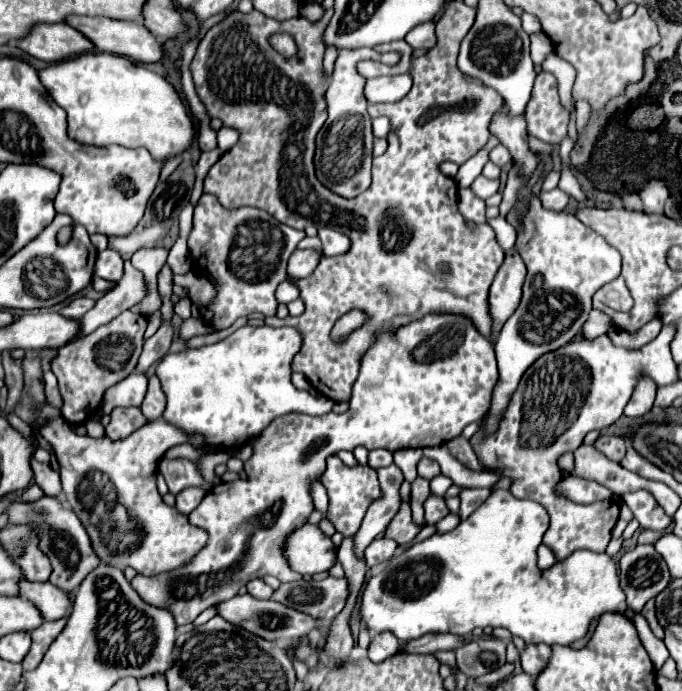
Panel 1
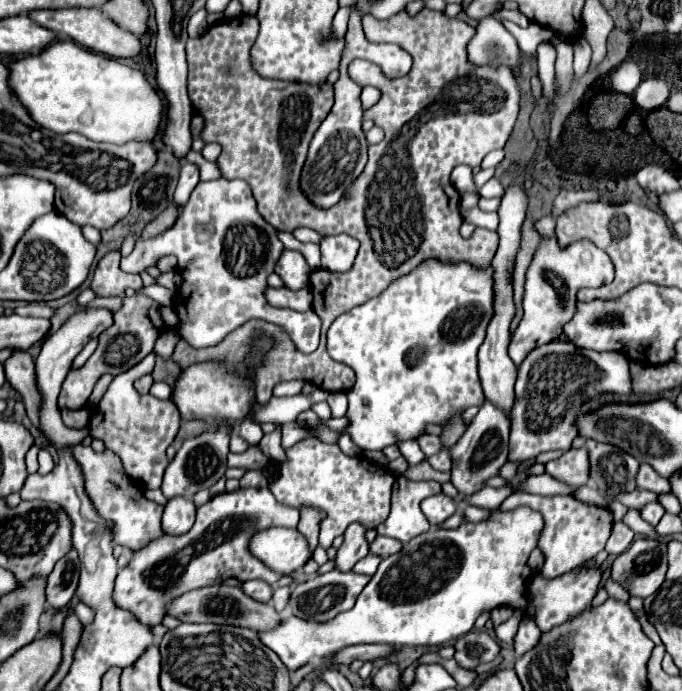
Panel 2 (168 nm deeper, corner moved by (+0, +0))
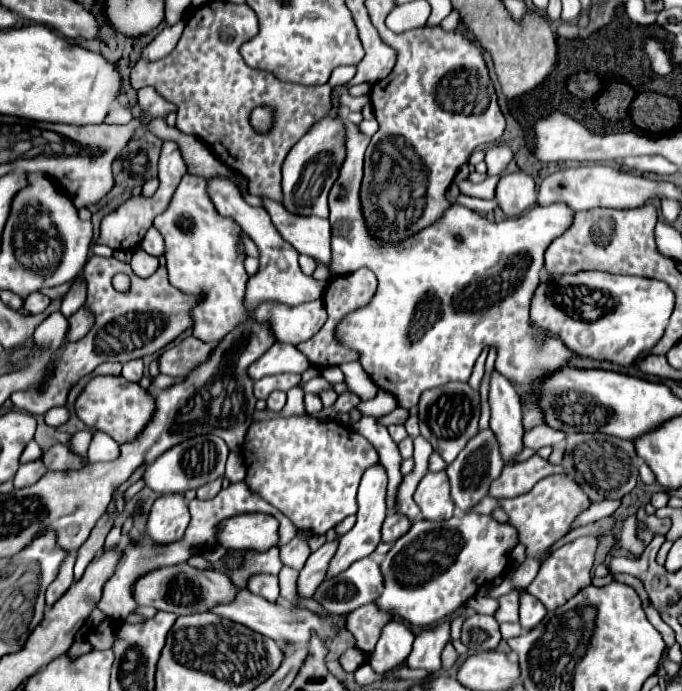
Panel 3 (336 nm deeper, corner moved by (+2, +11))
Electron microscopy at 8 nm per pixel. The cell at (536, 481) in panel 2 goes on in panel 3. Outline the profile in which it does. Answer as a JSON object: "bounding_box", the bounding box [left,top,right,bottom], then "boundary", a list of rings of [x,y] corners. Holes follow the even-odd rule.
{"bounding_box":[488,453,564,499],"boundary":[[[534,453],[530,459],[526,459],[522,463],[504,467],[500,477],[490,483],[488,495],[494,499],[518,497],[518,495],[530,491],[540,479],[556,474],[564,474],[562,465],[552,465],[550,461],[546,461],[538,453]]]}

